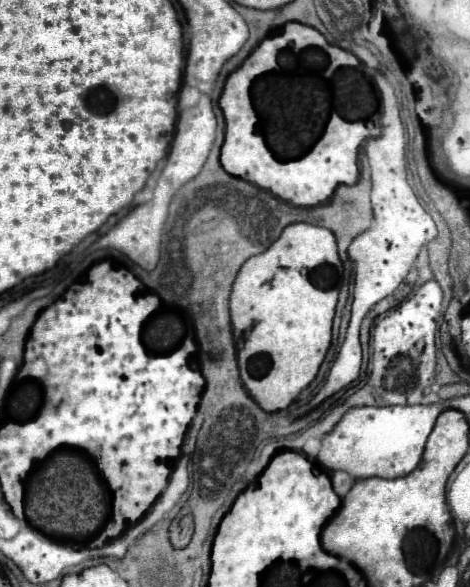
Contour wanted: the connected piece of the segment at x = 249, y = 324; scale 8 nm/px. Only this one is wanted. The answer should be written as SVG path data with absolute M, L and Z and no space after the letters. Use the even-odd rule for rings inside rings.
M309 223L287 225L269 249L241 265L231 291L231 325L241 381L263 411L287 409L315 379L331 345L341 271L335 235Z

